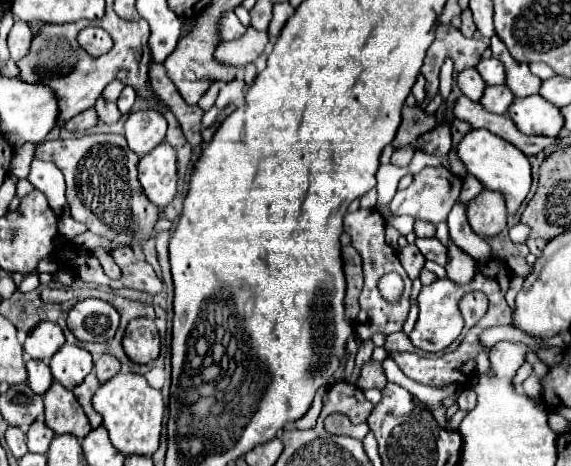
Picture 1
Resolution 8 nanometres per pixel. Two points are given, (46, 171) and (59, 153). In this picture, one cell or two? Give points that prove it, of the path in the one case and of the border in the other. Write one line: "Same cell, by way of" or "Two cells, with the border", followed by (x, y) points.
Two cells, with the border (34, 156), (36, 158), (39, 158), (40, 160), (53, 162), (62, 171), (62, 174), (65, 178), (65, 197), (70, 209), (71, 216)

